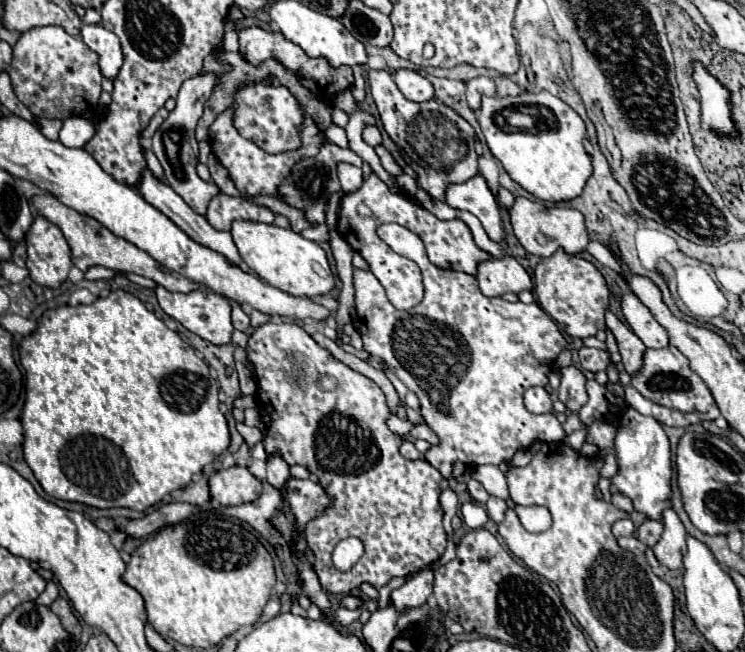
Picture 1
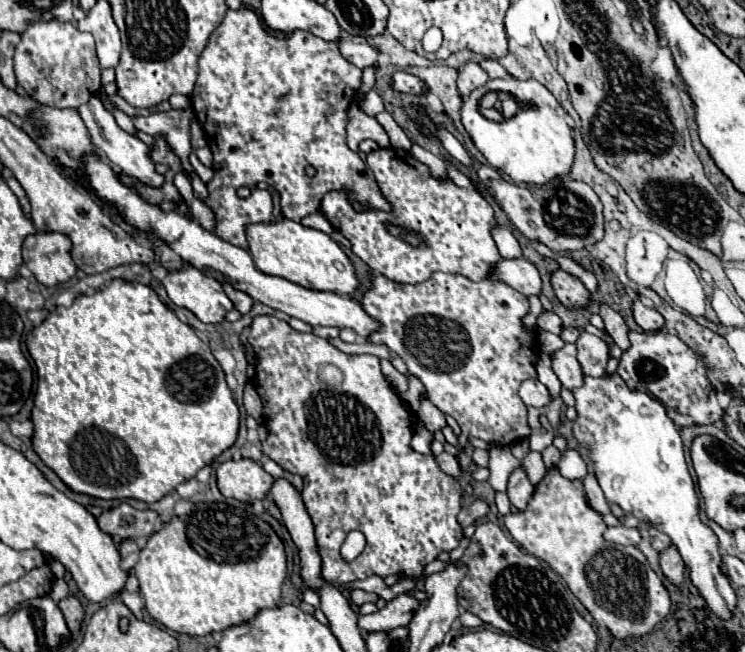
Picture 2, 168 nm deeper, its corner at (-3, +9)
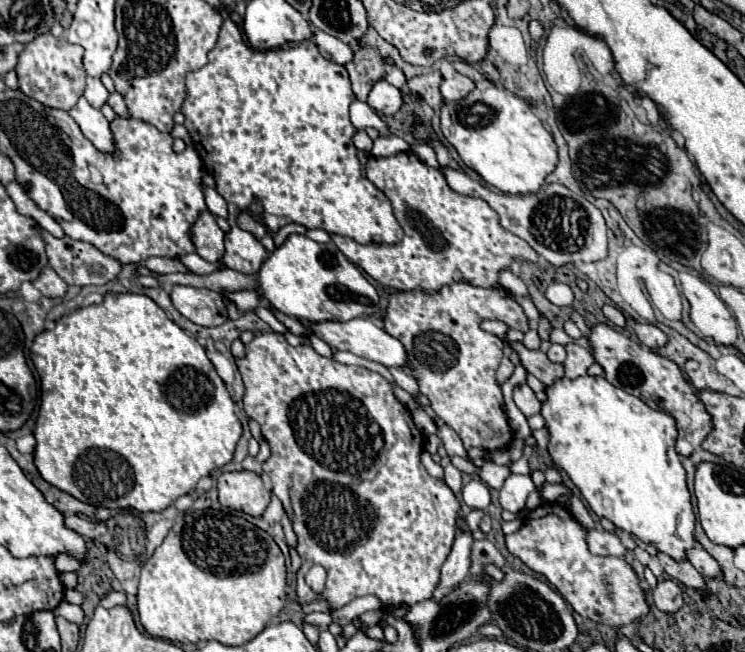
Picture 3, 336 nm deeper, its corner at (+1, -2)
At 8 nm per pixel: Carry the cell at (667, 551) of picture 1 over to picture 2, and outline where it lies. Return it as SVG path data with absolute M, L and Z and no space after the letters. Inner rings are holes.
M674 545L670 549L666 549L666 553L660 553L660 567L662 567L662 573L664 577L674 583L674 585L680 585L684 581L684 561L682 557L678 557L678 549L674 549Z

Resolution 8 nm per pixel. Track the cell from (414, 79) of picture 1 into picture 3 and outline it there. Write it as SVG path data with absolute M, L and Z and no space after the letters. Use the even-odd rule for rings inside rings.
M378 80L378 84L374 84L374 88L368 96L368 104L380 116L390 116L402 108L404 100L402 100L402 92L396 86L388 84L386 80Z

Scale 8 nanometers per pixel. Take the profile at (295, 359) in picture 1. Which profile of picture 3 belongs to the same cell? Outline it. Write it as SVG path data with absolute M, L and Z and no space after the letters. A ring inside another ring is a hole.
M264 332L264 334L256 334L252 338L250 344L246 344L246 358L236 360L238 370L242 374L244 386L246 386L246 394L244 394L244 410L250 418L254 418L260 428L262 428L262 436L264 440L270 444L270 458L262 464L264 474L270 480L272 492L280 498L280 500L290 500L292 504L292 524L294 524L294 532L298 536L298 544L296 550L302 558L302 566L298 570L298 600L300 604L304 602L312 602L316 598L324 598L328 600L328 604L332 608L342 608L344 604L348 604L350 600L358 598L358 596L366 596L366 594L376 594L382 600L382 606L396 606L396 604L404 604L404 606L414 606L416 602L428 600L432 596L434 586L440 580L440 568L446 560L446 556L450 554L450 548L454 544L454 532L458 530L456 520L458 520L458 510L460 510L460 502L456 500L454 492L448 488L448 484L444 480L432 478L426 468L420 462L420 452L422 452L422 444L424 444L424 436L420 430L414 428L412 416L408 412L408 408L394 396L392 392L392 384L380 376L378 372L372 372L368 368L362 366L346 366L340 364L332 358L324 358L320 356L314 348L310 346L290 346L284 336L276 334L276 332ZM320 564L326 572L326 586L322 590L322 594L316 594L304 580L306 572L314 566Z

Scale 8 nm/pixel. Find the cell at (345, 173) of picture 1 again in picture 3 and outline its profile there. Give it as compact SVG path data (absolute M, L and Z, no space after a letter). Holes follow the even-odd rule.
M358 130L358 132L354 134L354 146L356 146L358 150L370 152L370 148L372 148L372 140L370 140L370 136L368 136L364 130Z

